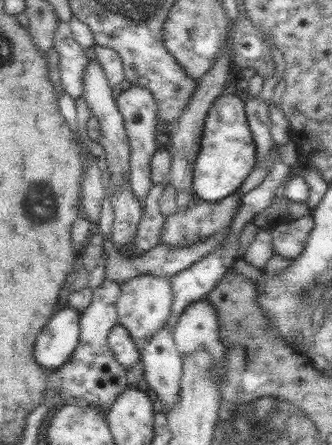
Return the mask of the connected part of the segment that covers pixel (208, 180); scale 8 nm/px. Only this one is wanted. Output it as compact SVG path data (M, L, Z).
M229 88L220 93L216 100L213 101L207 113L201 137L201 146L199 155L196 156L193 168L193 193L196 193L204 201L220 201L228 195L240 189L244 180L255 167L257 161L256 143L250 131L247 115L245 112L245 102L236 96L232 89Z

